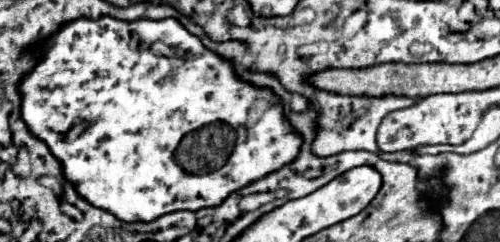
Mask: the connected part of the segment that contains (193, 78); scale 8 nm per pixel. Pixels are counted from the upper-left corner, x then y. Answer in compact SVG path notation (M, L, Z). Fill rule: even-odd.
M99 17L99 19L75 19L67 25L63 25L51 39L43 43L45 55L41 63L23 77L19 91L23 95L23 105L21 105L21 119L29 127L29 131L43 139L49 147L49 151L61 161L65 179L73 183L75 191L87 199L91 205L105 209L119 217L121 221L153 221L161 215L189 209L189 211L199 211L203 207L217 207L221 205L233 191L239 191L247 187L253 181L259 181L267 177L267 173L273 173L275 169L281 169L283 165L289 165L299 157L299 149L303 145L303 135L295 131L291 121L285 117L283 105L275 93L267 87L255 87L249 81L243 81L237 73L231 61L223 61L217 53L211 53L199 37L191 35L177 19L161 19L161 21L151 21L151 19L139 19L139 21L119 21L115 17ZM193 135L193 151L199 151L197 157L193 157L193 167L183 167L175 161L177 147L181 145L183 137Z

